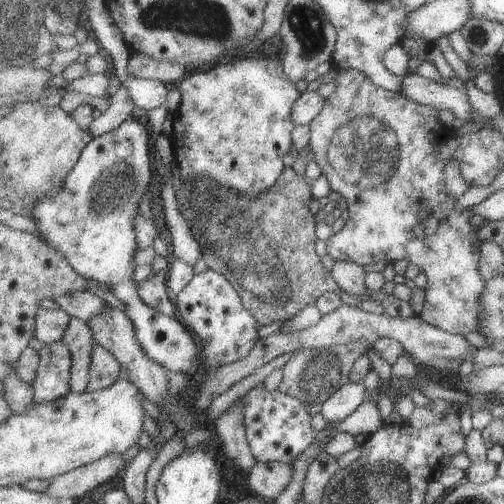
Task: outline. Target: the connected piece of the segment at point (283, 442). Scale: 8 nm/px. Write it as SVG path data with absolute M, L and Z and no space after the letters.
M262 383L248 391L244 398L245 436L257 461L293 464L299 458L299 454L303 454L315 442L316 434L311 426L311 406L306 402L283 394L281 390L269 392Z

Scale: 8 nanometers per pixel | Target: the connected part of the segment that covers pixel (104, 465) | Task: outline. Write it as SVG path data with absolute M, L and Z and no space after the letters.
M111 454L93 464L67 472L51 481L44 493L51 498L80 499L93 488L109 482L119 470L125 469L125 458L121 455Z

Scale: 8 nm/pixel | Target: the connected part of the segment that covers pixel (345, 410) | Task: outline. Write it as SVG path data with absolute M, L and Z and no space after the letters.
M349 382L322 404L321 414L331 424L346 420L367 399L365 384Z

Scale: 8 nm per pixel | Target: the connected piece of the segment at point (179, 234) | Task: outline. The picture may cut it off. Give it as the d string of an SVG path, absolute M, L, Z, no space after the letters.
M166 178L161 190L161 199L163 200L164 217L171 235L172 258L178 258L189 266L193 266L203 256L202 249L194 238L187 220L179 214L174 194L170 178Z

